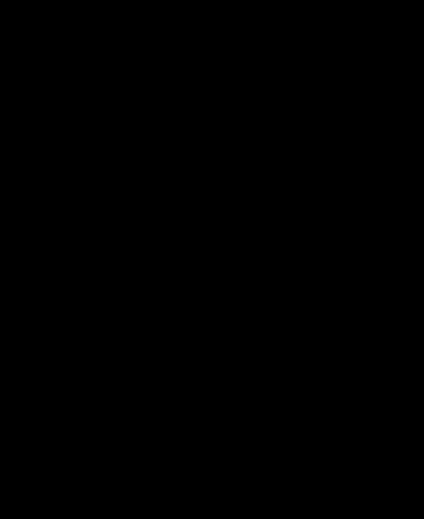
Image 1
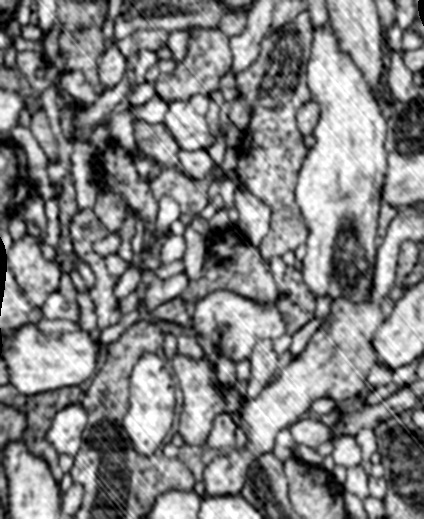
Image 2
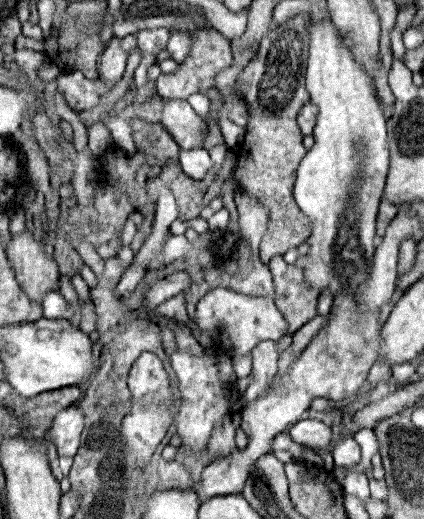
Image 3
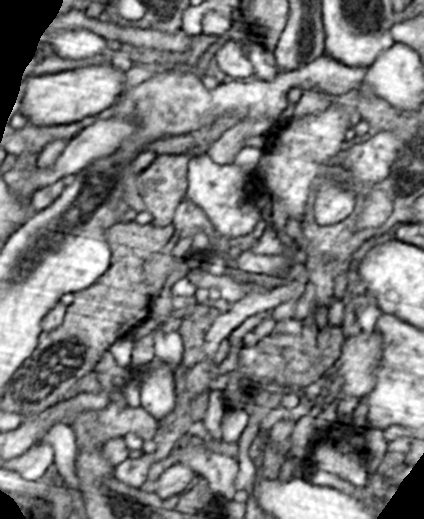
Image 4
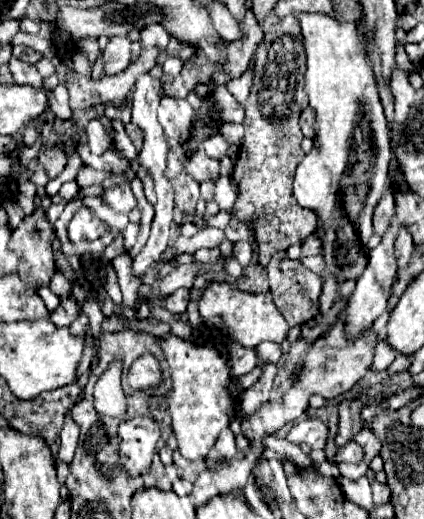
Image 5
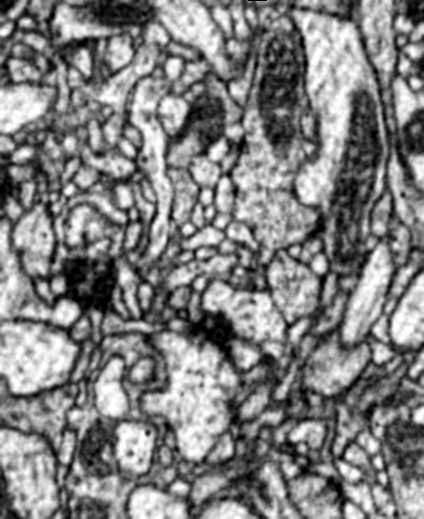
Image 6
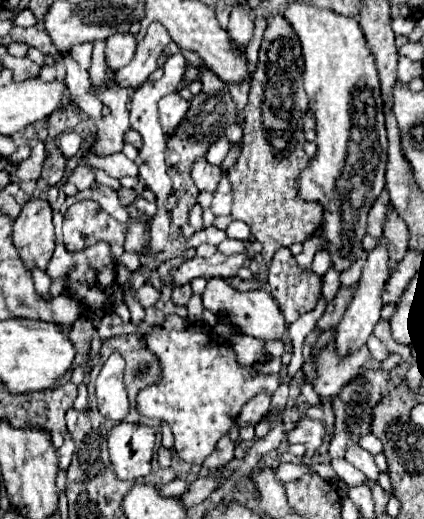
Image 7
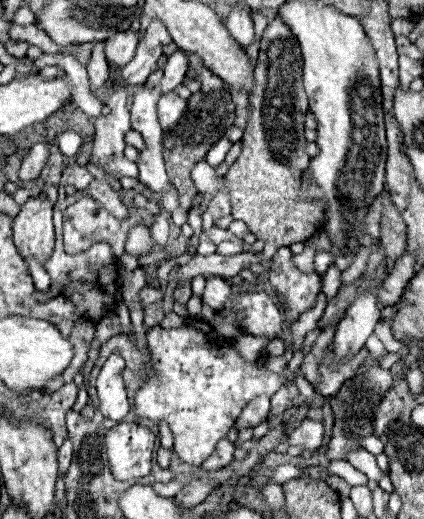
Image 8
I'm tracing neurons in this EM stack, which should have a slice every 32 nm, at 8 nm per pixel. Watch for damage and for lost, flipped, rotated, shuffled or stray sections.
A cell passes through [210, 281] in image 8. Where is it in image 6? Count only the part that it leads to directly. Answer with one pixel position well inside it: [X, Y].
[250, 314]

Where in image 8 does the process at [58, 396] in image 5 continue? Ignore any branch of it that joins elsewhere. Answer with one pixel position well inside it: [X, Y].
[51, 409]

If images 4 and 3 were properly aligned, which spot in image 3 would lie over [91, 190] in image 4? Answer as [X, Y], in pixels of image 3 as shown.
[351, 246]

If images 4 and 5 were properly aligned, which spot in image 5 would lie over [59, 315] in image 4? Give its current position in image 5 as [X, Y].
[304, 125]

